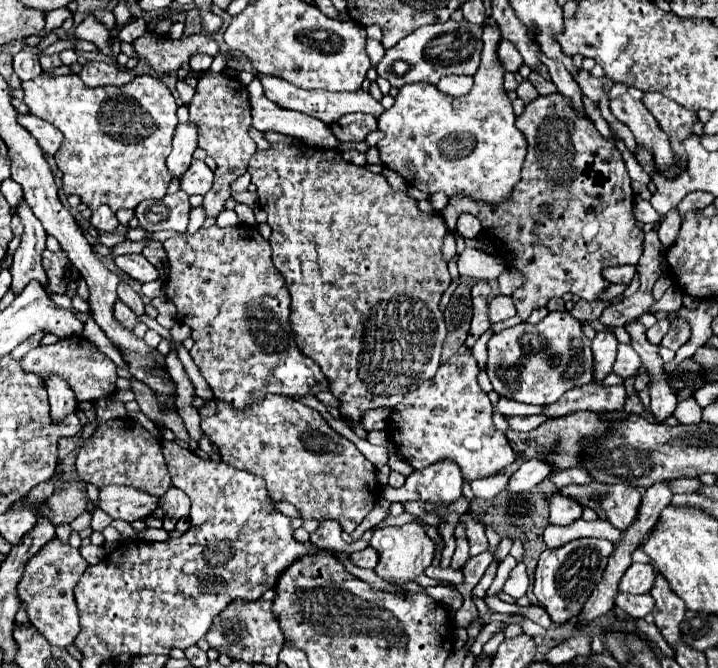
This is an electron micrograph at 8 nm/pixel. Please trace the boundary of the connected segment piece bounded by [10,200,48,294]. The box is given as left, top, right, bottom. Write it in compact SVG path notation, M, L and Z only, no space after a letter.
M22 200L16 208L16 214L22 218L24 234L18 250L14 252L14 262L10 266L12 272L12 290L20 294L30 280L48 282L42 268L42 252L46 250L46 230L40 226L40 220L32 214L32 208Z

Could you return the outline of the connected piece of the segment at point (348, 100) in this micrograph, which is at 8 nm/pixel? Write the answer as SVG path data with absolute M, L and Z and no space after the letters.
M258 74L262 86L264 86L264 94L276 102L278 106L282 108L290 108L290 110L298 110L298 112L304 112L304 114L310 114L314 118L320 118L322 122L326 124L332 124L334 120L338 120L340 116L344 114L350 114L350 112L366 112L366 114L372 114L372 116L380 116L384 112L382 104L372 98L370 92L366 90L356 90L356 92L328 92L328 90L304 90L304 88L298 88L298 86L292 86L290 82L284 82L282 78L276 78L276 76L264 76L264 74Z

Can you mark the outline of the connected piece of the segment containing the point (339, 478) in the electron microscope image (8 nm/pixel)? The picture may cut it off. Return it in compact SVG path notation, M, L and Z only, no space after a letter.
M268 394L260 404L248 406L244 410L232 408L226 402L210 400L200 408L200 426L210 442L218 448L222 460L238 470L246 470L266 480L266 488L274 502L286 500L298 508L302 520L338 520L346 534L352 534L364 516L374 508L378 486L374 480L374 464L364 458L364 454L344 436L334 432L334 428L320 416L320 412L304 406L294 398L284 398L278 394Z

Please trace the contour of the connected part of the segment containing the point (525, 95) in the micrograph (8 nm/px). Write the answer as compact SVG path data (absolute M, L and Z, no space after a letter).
M524 80L520 86L518 86L518 98L522 98L526 104L528 102L532 102L532 100L536 100L540 94L538 94L538 90L532 86L532 84L528 84L528 80Z

